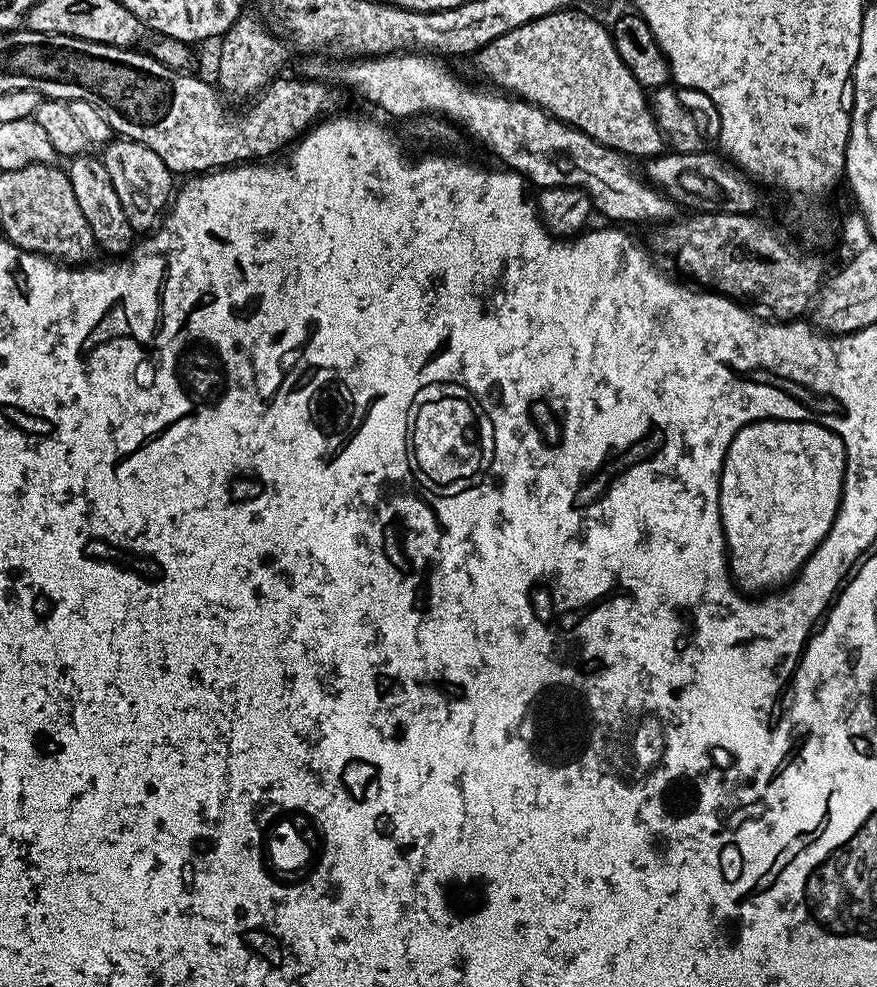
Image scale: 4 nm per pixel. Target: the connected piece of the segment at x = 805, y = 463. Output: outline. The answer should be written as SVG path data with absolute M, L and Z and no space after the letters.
M755 420L753 424L747 424L742 430L738 430L738 434L730 442L724 459L724 469L720 475L720 517L724 527L724 540L728 543L728 571L737 588L748 594L764 594L769 590L779 590L795 580L801 566L826 538L838 514L847 461L846 450L839 432L831 432L828 428L823 428L821 424L814 424L810 420Z

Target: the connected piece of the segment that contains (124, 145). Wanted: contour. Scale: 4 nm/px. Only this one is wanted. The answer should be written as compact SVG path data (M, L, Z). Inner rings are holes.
M123 138L109 140L103 145L102 159L106 166L106 174L110 174L110 182L114 182L114 191L122 201L122 210L126 210L126 218L130 222L133 233L147 233L161 219L166 205L173 199L174 174L168 169L166 162L162 162L158 154L154 154L154 150L133 140Z

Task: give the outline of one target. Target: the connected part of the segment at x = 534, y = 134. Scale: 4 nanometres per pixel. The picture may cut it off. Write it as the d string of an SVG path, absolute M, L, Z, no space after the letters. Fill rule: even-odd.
M392 52L388 56L344 58L339 62L330 62L334 64L327 64L324 61L327 59L312 54L305 60L308 61L304 64L303 75L307 79L335 82L337 85L340 83L342 87L357 92L362 99L369 100L374 107L392 116L435 114L461 129L464 127L504 163L501 165L519 172L529 185L537 189L582 189L592 199L593 209L608 219L605 221L620 226L656 226L677 215L678 208L672 199L641 175L638 168L632 165L635 163L623 152L599 144L582 130L555 120L536 104L513 98L488 86L475 88L459 80L444 65L447 63L435 55Z

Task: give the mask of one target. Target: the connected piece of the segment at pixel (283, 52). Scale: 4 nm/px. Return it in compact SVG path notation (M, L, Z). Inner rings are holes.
M241 14L234 26L230 26L230 30L219 41L220 65L216 68L215 83L219 91L228 98L237 96L240 102L255 97L271 80L277 79L283 73L280 71L288 60L289 45L259 15L248 15Z

